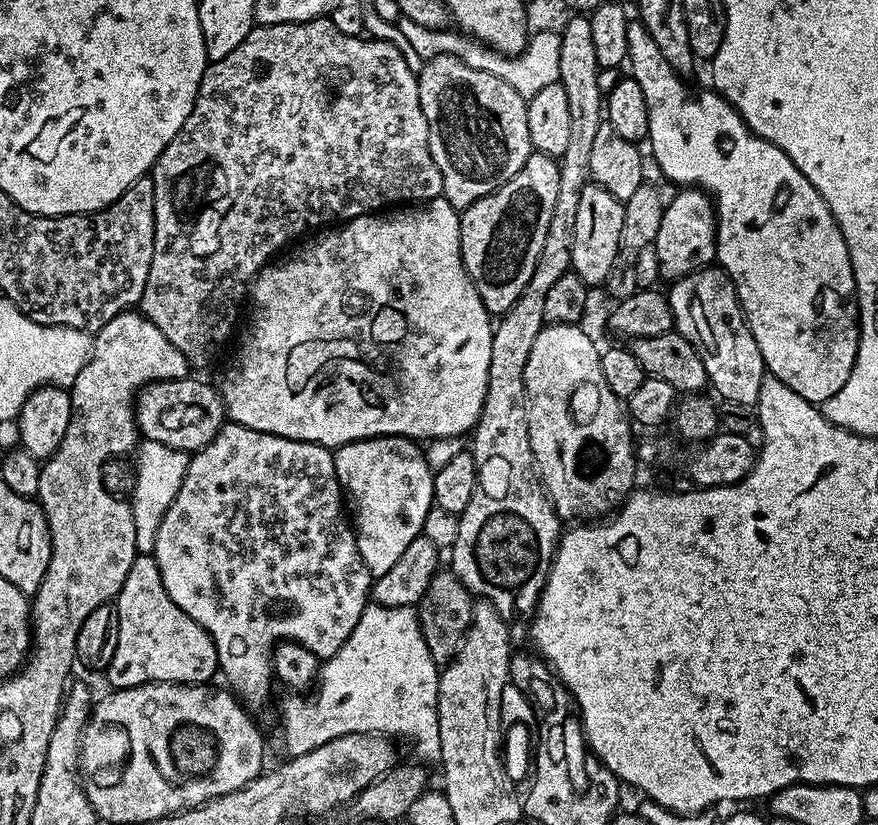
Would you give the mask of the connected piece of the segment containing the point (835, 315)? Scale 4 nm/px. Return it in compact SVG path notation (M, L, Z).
M638 18L628 21L626 46L628 47L627 71L638 82L638 86L642 86L642 94L646 98L646 110L648 111L646 140L647 143L652 143L652 156L656 159L661 174L666 179L680 184L676 186L695 186L711 195L716 209L716 260L719 267L732 277L732 285L736 287L736 293L740 299L740 309L744 312L746 322L750 326L750 334L754 334L754 342L758 342L758 350L762 350L765 369L782 382L786 382L786 386L790 386L790 390L794 390L794 394L802 394L802 398L806 398L811 404L822 406L830 398L834 398L834 394L838 394L838 390L842 390L842 386L846 386L846 378L850 378L850 370L854 370L854 362L860 345L856 279L852 273L848 247L842 238L842 230L838 226L830 206L826 206L822 194L818 194L816 187L809 182L806 174L802 174L802 170L798 170L798 166L794 166L791 158L778 146L754 135L748 129L748 124L740 117L740 111L729 100L725 100L719 92L715 90L696 92L693 94L692 100L688 100L688 88L684 85L687 83L672 69L670 62L666 62L666 58L662 58L662 50L658 50L654 38L650 38L650 30L646 30L646 26Z

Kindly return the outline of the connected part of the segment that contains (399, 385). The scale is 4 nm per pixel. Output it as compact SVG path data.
M443 198L419 206L400 206L393 212L396 212L393 216L380 214L375 219L347 221L337 227L340 229L328 241L316 240L309 248L302 249L300 264L296 260L284 260L281 264L272 262L257 272L250 285L252 321L248 324L248 333L236 352L236 361L225 370L224 377L218 383L224 410L231 423L291 440L308 440L329 450L371 436L409 436L417 442L445 440L448 436L460 438L476 427L486 402L486 386L490 382L490 342L494 320L472 285L460 257L460 212Z

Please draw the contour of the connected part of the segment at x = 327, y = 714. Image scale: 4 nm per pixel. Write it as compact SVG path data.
M372 602L367 608L362 610L362 618L358 618L358 626L354 626L354 630L350 634L350 638L346 638L346 642L342 642L342 646L333 656L327 657L323 661L320 674L318 677L318 689L320 693L316 696L316 704L288 704L284 708L284 740L288 743L289 753L292 756L301 756L310 750L314 750L318 746L322 746L326 742L330 742L334 738L342 738L346 734L366 734L367 732L375 732L378 736L387 736L389 738L397 738L396 736L405 736L406 739L412 740L412 752L417 761L428 762L424 760L439 761L440 758L440 719L438 718L438 682L440 681L440 672L438 671L438 662L430 654L430 650L426 646L426 642L422 638L422 630L420 629L420 618L415 607L411 608L391 608L390 606L382 606L381 604Z

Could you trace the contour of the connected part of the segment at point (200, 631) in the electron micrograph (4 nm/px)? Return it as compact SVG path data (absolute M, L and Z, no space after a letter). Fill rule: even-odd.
M137 555L114 603L118 610L118 646L106 673L113 689L137 688L143 684L208 684L211 676L217 675L218 654L210 634L206 634L206 630L198 626L186 610L178 607L170 594L166 594L155 555Z

